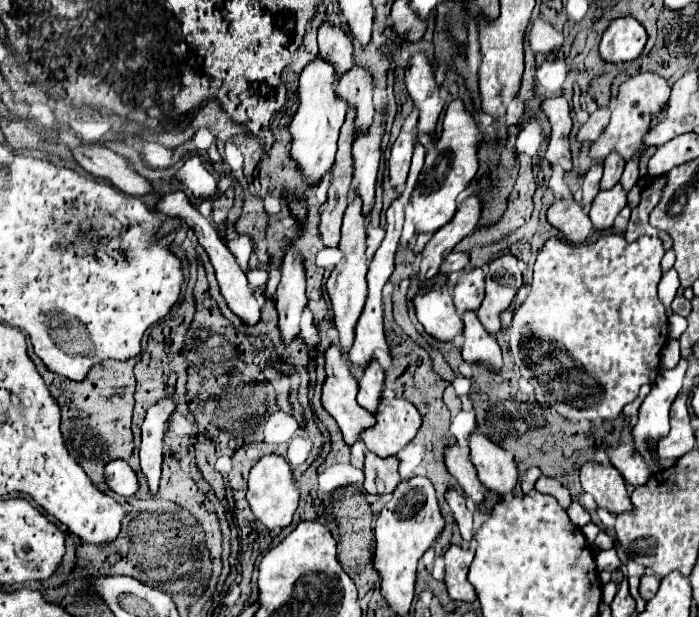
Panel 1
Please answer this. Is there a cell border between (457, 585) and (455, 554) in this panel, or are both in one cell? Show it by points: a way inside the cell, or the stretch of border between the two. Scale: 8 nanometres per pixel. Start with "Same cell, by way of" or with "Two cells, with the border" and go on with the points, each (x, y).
Same cell, by way of (453, 570)

